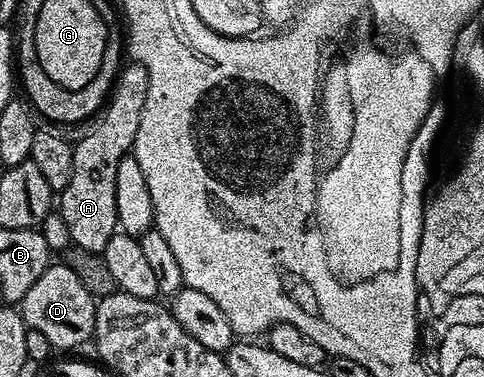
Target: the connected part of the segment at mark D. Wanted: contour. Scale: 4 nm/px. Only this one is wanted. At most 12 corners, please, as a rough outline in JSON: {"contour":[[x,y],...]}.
{"contour":[[56,261],[18,310],[54,349],[93,338],[97,300]]}

